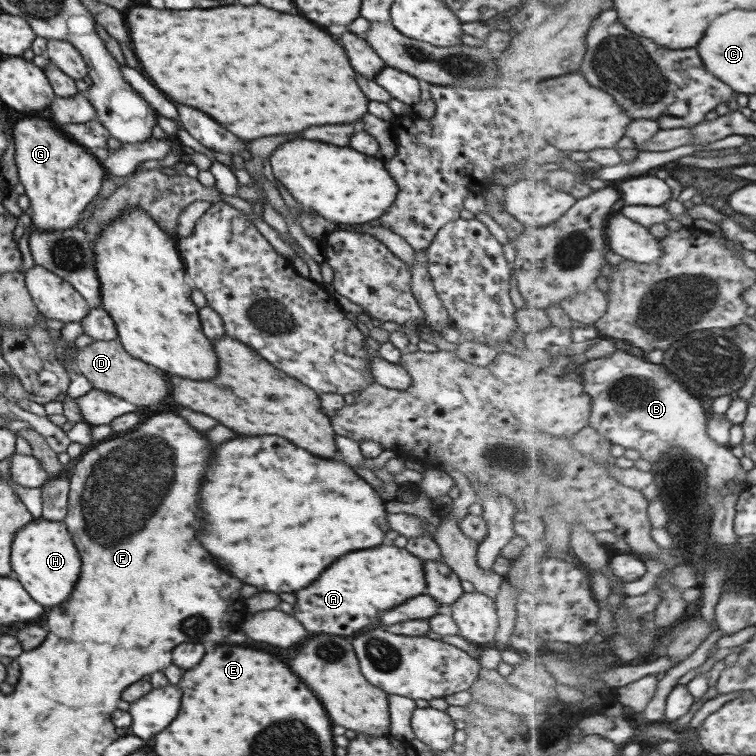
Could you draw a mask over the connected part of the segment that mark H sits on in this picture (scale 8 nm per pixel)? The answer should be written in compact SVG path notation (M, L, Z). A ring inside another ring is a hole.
M37 517L19 528L11 542L11 570L37 604L49 608L65 602L79 576L79 556L65 523Z

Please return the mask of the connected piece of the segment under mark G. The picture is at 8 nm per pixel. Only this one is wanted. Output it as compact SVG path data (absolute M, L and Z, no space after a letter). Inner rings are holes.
M45 114L25 115L11 128L14 161L19 184L29 199L29 215L35 231L52 231L76 226L85 206L94 200L106 173L99 154L69 140Z

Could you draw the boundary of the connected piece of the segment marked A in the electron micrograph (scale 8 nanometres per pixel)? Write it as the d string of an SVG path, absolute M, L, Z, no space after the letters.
M377 546L365 552L349 552L325 568L313 584L295 592L293 608L297 610L293 610L293 618L301 622L307 632L349 636L375 624L381 612L399 606L407 598L423 594L423 576L422 560L403 548Z

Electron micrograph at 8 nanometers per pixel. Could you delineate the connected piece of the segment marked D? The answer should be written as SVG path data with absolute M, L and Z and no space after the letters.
M117 339L97 340L79 348L74 362L78 372L91 383L93 389L108 392L135 406L151 406L167 396L167 382L163 380L163 376L125 352Z

